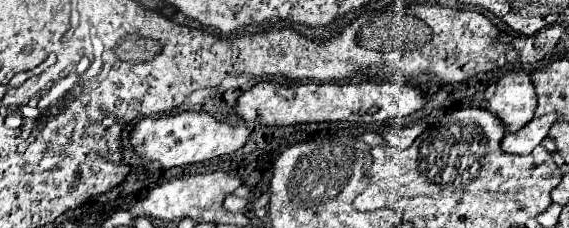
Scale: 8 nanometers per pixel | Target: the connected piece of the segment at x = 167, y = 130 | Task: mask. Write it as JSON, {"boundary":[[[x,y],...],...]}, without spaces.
{"boundary":[[[181,111],[179,115],[171,115],[171,117],[141,119],[129,133],[129,145],[143,161],[157,161],[161,163],[163,169],[171,169],[177,165],[191,165],[191,163],[207,161],[207,159],[237,151],[239,147],[245,145],[249,133],[251,131],[247,125],[231,127],[231,125],[215,121],[207,113]]]}

